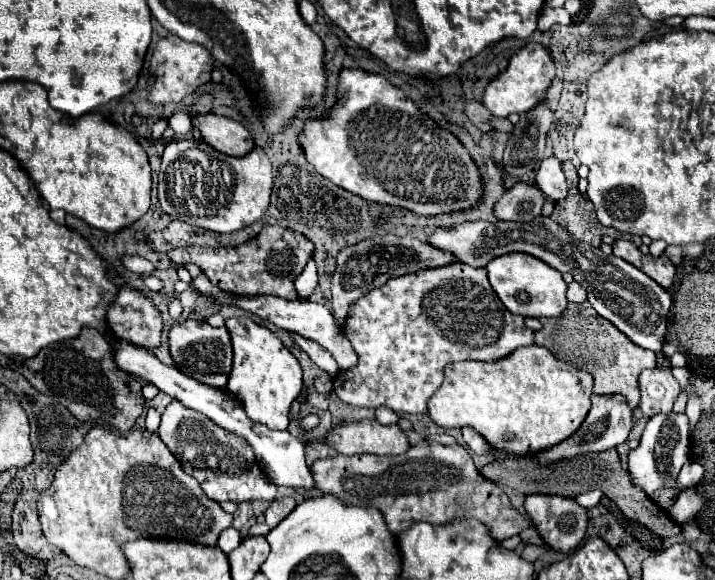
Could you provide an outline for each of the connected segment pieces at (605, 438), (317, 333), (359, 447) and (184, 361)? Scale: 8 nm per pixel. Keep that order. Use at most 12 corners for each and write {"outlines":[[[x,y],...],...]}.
{"outlines":[[[594,396],[582,426],[540,466],[626,442],[632,410],[622,396]],[[232,296],[232,306],[358,364],[332,312],[310,300]],[[358,420],[326,434],[340,454],[402,454],[396,426]],[[176,322],[168,344],[176,368],[226,386],[232,344],[226,326]]]}

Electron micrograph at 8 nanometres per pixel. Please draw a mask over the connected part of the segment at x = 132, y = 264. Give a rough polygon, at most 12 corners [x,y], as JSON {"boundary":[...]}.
{"boundary":[[140,256],[126,258],[124,268],[152,274],[154,265]]}

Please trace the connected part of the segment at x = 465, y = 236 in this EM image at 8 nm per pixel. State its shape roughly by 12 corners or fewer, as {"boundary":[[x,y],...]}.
{"boundary":[[550,218],[464,222],[426,240],[486,268],[528,252],[662,354],[670,294]]}

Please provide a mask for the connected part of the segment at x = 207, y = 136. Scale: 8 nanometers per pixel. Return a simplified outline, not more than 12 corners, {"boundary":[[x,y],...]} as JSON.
{"boundary":[[200,114],[192,124],[222,154],[246,156],[250,132],[232,118]]}

